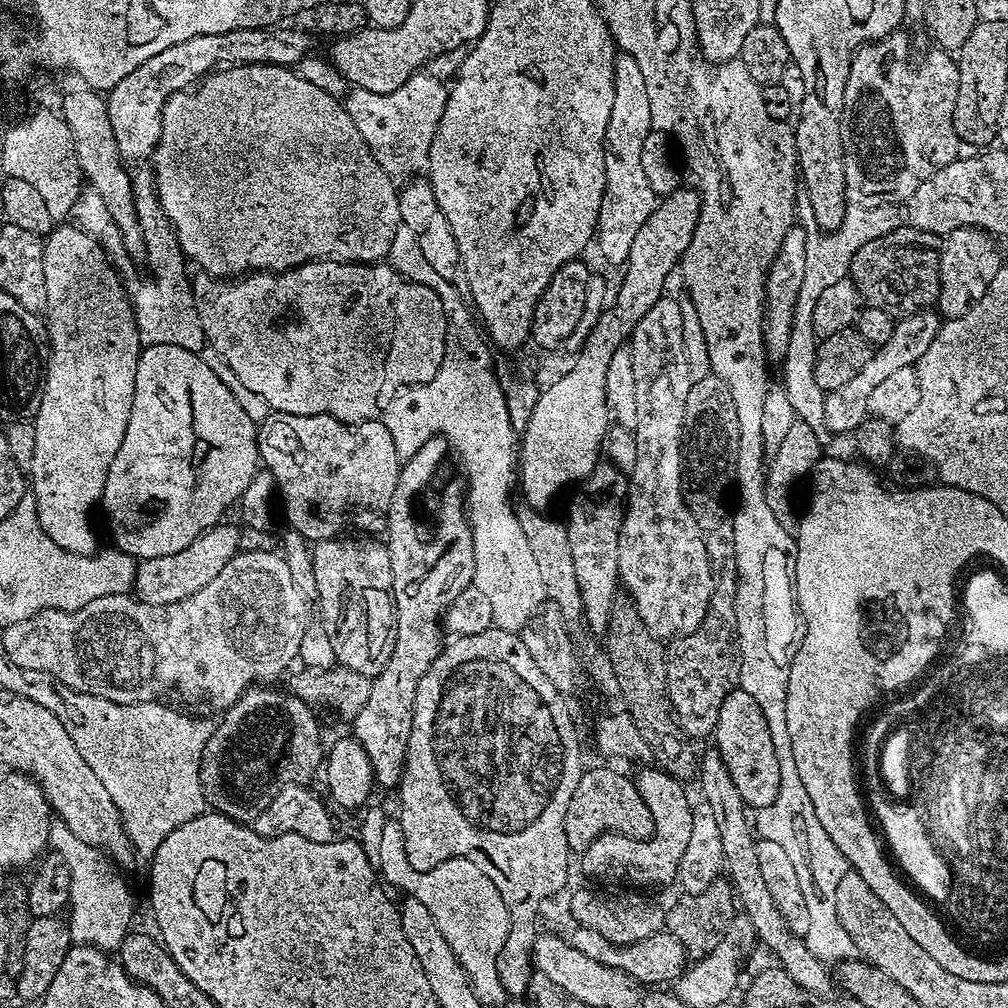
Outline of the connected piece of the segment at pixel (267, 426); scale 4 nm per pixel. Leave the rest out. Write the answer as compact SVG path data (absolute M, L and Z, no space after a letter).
M277 412L267 422L261 423L258 428L258 443L260 445L260 459L263 467L273 472L273 478L276 479L278 496L284 499L284 516L288 519L287 527L291 531L302 534L304 539L309 542L322 540L335 540L343 537L353 528L356 534L382 534L387 531L389 506L394 494L394 488L399 478L402 458L397 454L397 447L394 446L394 440L390 436L389 428L382 422L379 426L366 426L364 428L360 422L345 422L334 418L333 416L295 416L285 412Z

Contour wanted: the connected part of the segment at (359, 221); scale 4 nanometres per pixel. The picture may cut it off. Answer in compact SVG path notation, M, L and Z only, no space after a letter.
M245 64L243 66L232 66L227 70L217 71L215 74L209 74L199 81L195 86L175 92L166 102L164 107L164 113L162 114L162 130L160 131L160 141L156 143L156 148L150 153L150 165L151 171L154 173L154 196L158 201L160 200L160 208L168 215L168 220L172 223L172 228L176 231L176 240L180 243L179 251L183 253L189 261L193 260L194 263L200 267L201 273L215 276L217 278L235 278L237 276L243 276L249 272L285 272L287 268L296 268L300 264L305 264L311 260L350 260L358 264L375 264L383 261L387 257L392 243L394 242L394 236L398 234L400 229L400 193L398 191L398 184L392 180L393 177L383 168L374 157L372 152L366 146L366 142L362 138L362 134L358 134L358 126L350 118L350 114L344 108L343 103L338 99L335 100L330 93L324 88L319 88L312 80L303 80L302 77L296 73L291 67L283 64Z

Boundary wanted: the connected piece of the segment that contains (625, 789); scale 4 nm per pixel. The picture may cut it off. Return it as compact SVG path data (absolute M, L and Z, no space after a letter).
M589 767L584 772L567 817L574 825L574 832L576 828L577 834L585 842L597 840L606 832L618 832L622 836L646 840L656 830L650 806L639 793L635 779L631 775L623 776L622 773L615 772L612 768Z

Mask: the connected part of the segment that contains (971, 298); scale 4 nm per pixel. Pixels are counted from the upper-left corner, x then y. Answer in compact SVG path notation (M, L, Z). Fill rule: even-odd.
M955 228L949 232L940 249L940 298L938 311L941 317L953 320L970 310L986 294L994 282L994 274L1002 266L997 241L983 228Z

